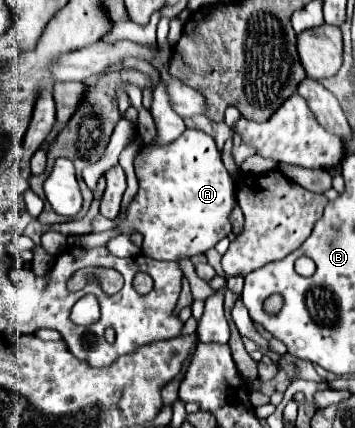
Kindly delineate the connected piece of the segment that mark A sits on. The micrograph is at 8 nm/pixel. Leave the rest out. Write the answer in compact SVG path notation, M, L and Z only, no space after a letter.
M123 85L125 93L131 99L131 105L139 111L137 129L141 137L141 147L135 157L135 173L139 179L139 191L133 199L133 203L127 209L127 217L121 223L121 231L139 231L143 235L143 255L159 261L179 261L181 257L193 257L199 253L205 253L207 249L215 247L217 241L227 237L231 231L229 213L235 205L235 185L229 175L229 171L223 165L221 153L213 141L211 135L197 131L197 129L185 129L185 133L163 147L149 147L155 139L155 123L149 115L149 111L142 105L142 90L133 85Z

